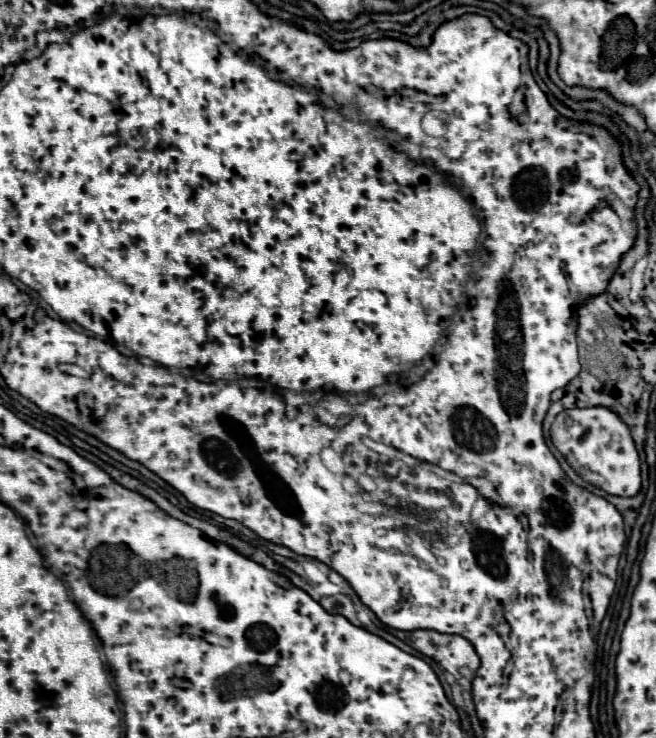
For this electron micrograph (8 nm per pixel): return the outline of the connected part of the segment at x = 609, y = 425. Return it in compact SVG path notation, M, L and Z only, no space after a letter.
M601 406L565 410L555 418L551 426L551 440L555 448L565 456L569 466L591 485L615 496L635 496L639 492L639 454L635 450L629 428L611 410Z

